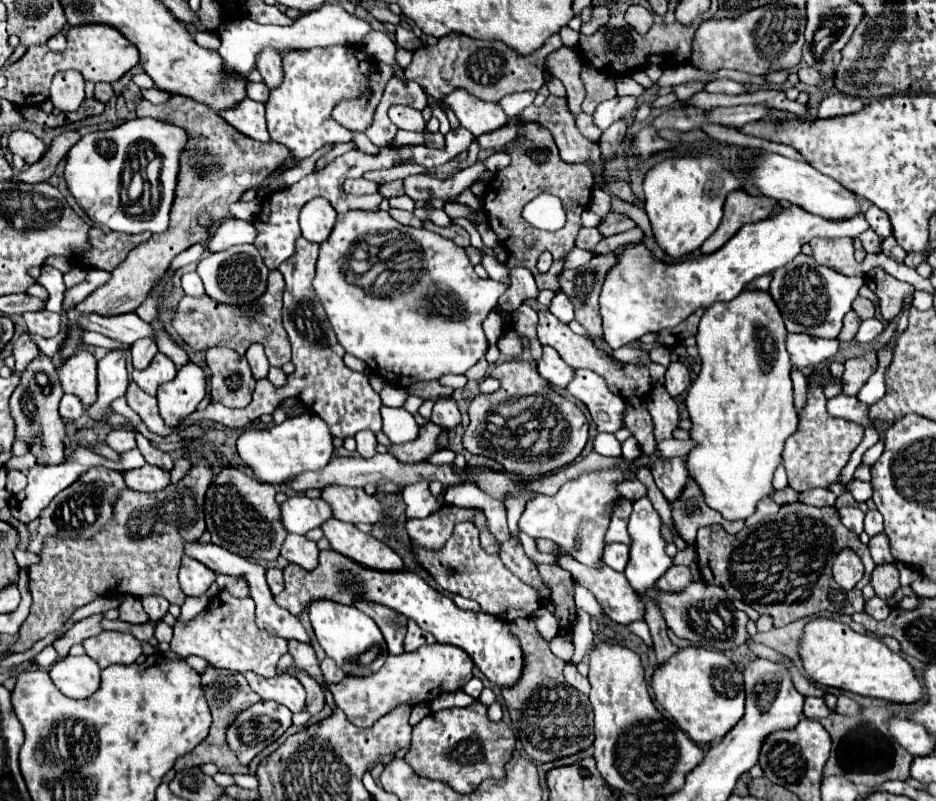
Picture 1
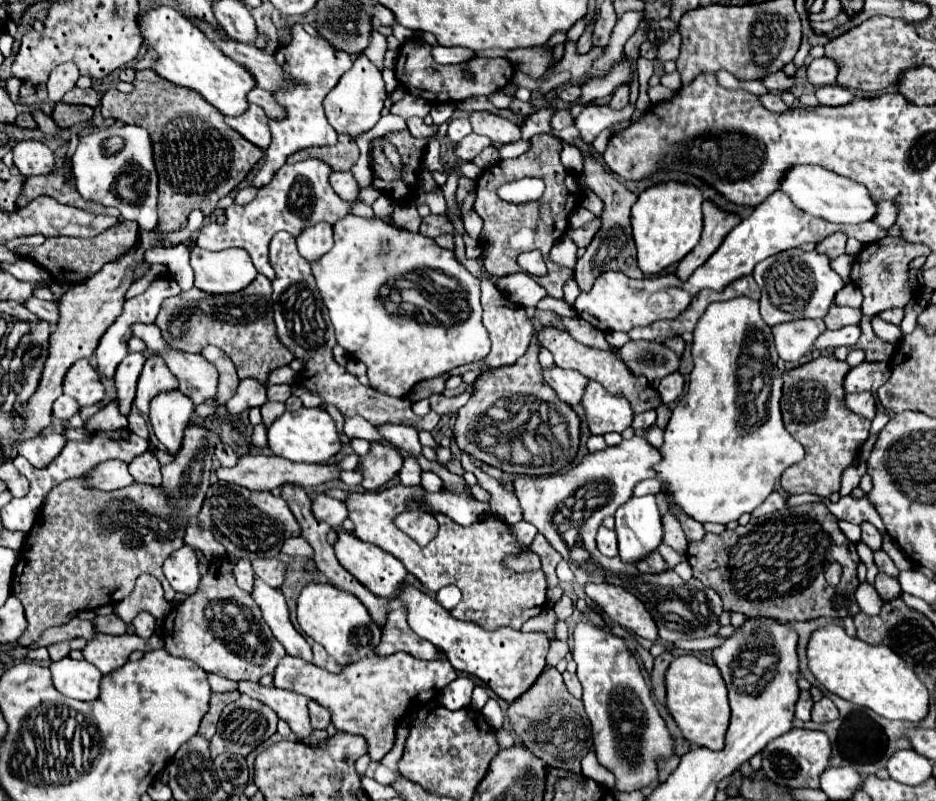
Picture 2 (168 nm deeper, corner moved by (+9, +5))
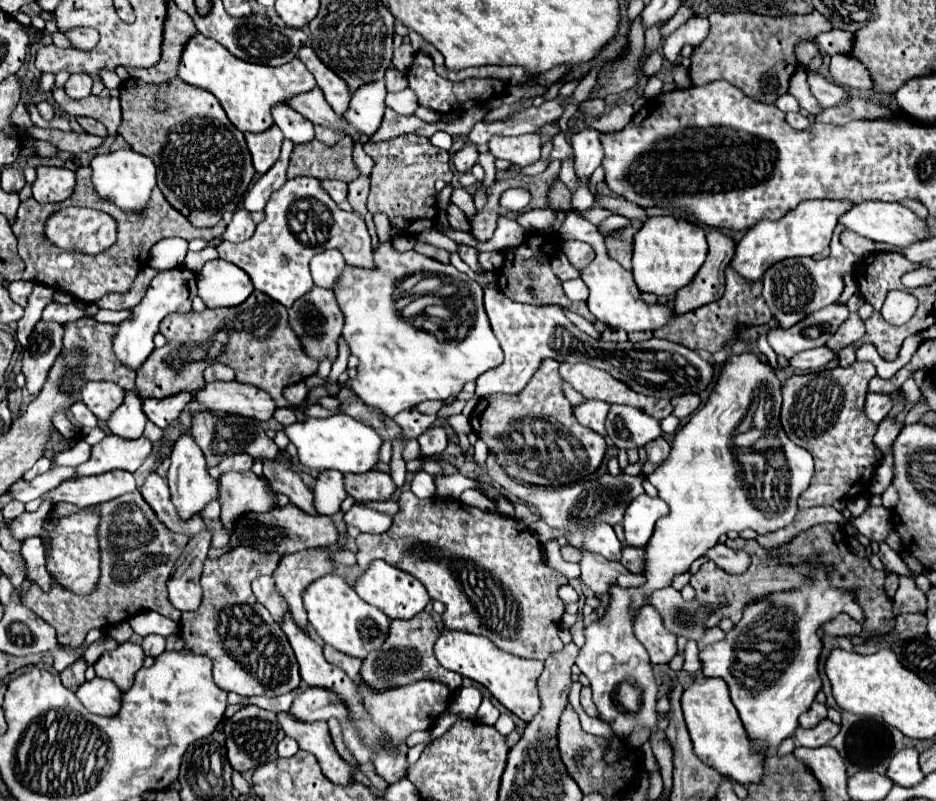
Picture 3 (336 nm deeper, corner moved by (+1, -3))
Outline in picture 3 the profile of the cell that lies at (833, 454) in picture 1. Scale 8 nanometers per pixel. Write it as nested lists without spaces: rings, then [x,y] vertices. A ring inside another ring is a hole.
[[[853,362],[851,366],[837,366],[833,370],[823,370],[821,374],[805,374],[805,376],[791,376],[783,388],[783,408],[781,408],[781,426],[785,434],[799,446],[807,448],[815,458],[815,474],[809,488],[799,496],[799,508],[823,506],[833,504],[835,500],[847,500],[869,492],[873,474],[881,464],[881,452],[877,450],[873,436],[877,426],[865,416],[865,396],[869,380],[877,376],[877,370],[871,362]]]

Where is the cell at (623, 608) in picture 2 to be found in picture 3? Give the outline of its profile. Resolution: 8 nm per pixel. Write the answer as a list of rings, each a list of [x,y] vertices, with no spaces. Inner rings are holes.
[[[643,606],[635,618],[635,636],[647,648],[653,664],[669,664],[677,654],[677,636],[663,626],[663,618],[653,606]]]

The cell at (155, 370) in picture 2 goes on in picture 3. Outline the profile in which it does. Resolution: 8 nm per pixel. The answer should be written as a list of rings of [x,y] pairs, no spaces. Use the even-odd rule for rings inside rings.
[[[179,392],[167,400],[145,400],[143,402],[143,412],[145,416],[157,424],[159,428],[167,428],[175,418],[179,418],[181,410],[191,402],[189,392]]]

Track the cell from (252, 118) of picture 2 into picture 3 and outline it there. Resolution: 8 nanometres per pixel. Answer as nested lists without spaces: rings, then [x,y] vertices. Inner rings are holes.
[[[273,126],[267,132],[261,134],[245,134],[251,158],[253,158],[253,166],[257,174],[265,174],[279,158],[279,150],[281,150],[281,142],[283,142],[283,132]]]

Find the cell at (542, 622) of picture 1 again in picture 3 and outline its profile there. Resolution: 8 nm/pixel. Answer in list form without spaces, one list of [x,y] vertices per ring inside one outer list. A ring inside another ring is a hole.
[[[441,630],[441,636],[435,644],[435,656],[443,668],[483,684],[505,708],[509,708],[521,720],[531,722],[539,712],[541,700],[537,692],[537,678],[543,672],[543,662],[507,654],[495,648],[495,644],[491,644],[491,640],[483,636],[471,636],[465,632],[451,632],[451,630]]]

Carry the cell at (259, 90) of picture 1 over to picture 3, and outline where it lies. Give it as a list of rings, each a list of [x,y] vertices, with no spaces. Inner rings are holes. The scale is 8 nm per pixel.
[[[277,104],[275,106],[273,120],[281,128],[285,138],[293,140],[295,144],[305,144],[305,142],[311,142],[315,138],[313,124],[287,104]]]

